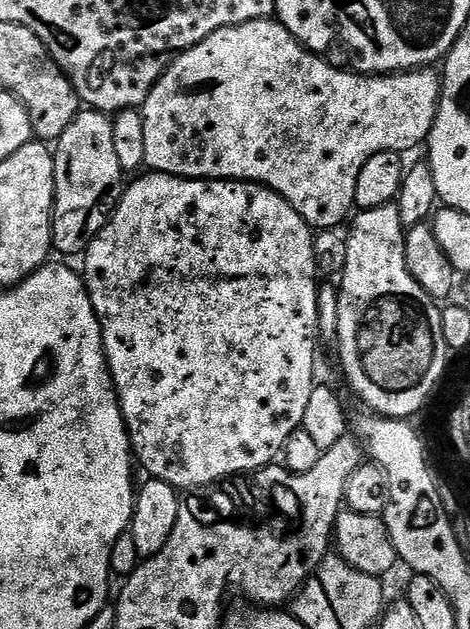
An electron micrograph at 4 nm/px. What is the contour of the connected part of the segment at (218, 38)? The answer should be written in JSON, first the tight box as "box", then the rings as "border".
{"box":[139,18,441,228],"border":[[[276,18],[243,22],[238,28],[215,30],[215,34],[203,38],[203,42],[173,57],[169,69],[153,87],[147,102],[141,105],[139,111],[143,118],[144,167],[168,176],[182,176],[184,180],[244,180],[251,184],[261,184],[279,193],[308,222],[310,228],[337,228],[345,219],[346,223],[354,211],[355,182],[359,182],[359,170],[363,170],[368,160],[384,152],[408,154],[416,144],[424,145],[428,141],[441,101],[441,76],[433,71],[432,67],[426,66],[408,72],[394,72],[388,76],[362,76],[352,70],[344,72],[341,68],[333,69],[325,58],[302,48],[301,43]]]}

